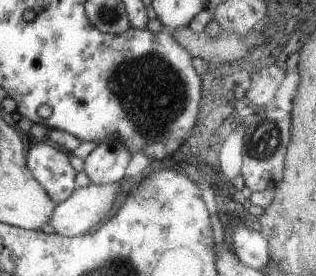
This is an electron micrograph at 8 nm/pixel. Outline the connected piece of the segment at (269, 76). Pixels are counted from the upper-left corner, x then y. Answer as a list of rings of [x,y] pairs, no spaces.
[[[273,64],[273,66],[266,66],[267,68],[258,69],[252,74],[251,88],[247,94],[245,94],[245,100],[254,107],[254,104],[259,104],[259,110],[262,109],[263,104],[267,104],[269,100],[275,98],[283,78],[285,78],[285,72]]]

